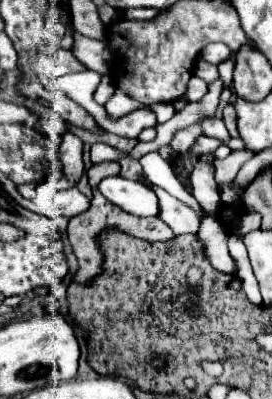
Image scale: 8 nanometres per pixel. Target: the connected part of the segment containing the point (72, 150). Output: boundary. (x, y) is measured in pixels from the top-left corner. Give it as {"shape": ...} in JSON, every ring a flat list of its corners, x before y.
{"shape":[[65,132,63,134,63,142,61,142,63,177,59,181,58,190,75,187,75,184,79,182,81,174,85,172,85,164,83,164,81,156,83,156,83,144,81,144,81,140,75,134]]}

